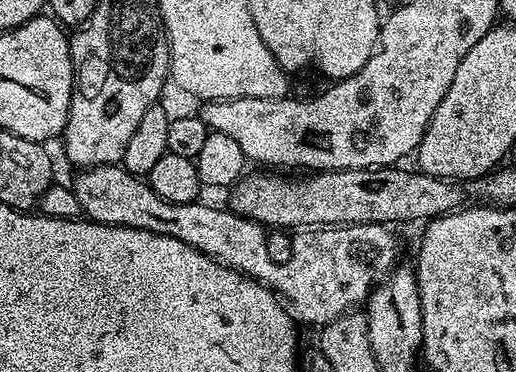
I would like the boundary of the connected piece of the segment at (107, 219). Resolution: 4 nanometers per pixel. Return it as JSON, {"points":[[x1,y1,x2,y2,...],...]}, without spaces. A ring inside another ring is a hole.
{"points":[[118,164,84,168,77,175,78,177,72,181,72,187,76,194,76,202,80,202,82,216,85,219,95,220,98,224,139,228,176,238,200,250,217,264,222,264,234,272,265,284,289,305,293,315,301,323,303,320,306,324,323,326,365,305,370,293,374,291,374,286,381,284,399,263,398,240,390,233,393,231,384,224,328,224,295,231,294,241,290,244,290,253,287,254,286,260,278,261,270,257,270,248,266,245,267,229,255,220,236,215,230,211,229,207,213,208,210,204,202,204,203,202,192,204,164,202,164,198,160,198,160,194,156,194,156,190,152,190,143,177,134,176,127,168]]}

